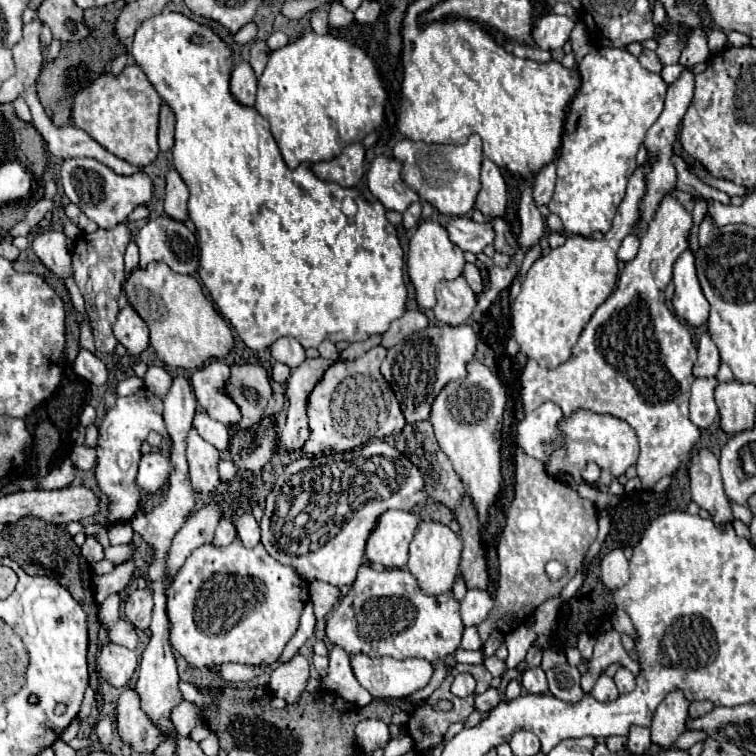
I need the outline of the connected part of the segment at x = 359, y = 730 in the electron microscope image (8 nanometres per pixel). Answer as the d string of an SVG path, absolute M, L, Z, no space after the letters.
M362 719L356 725L356 743L364 753L370 753L390 741L388 725L378 719Z

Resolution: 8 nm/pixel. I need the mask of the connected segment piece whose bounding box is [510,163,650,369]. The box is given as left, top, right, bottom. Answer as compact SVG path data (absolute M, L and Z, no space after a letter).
M646 163L640 169L636 169L634 175L630 177L626 197L620 203L618 213L616 213L616 217L612 221L612 227L610 227L610 231L606 233L606 237L602 241L588 239L588 237L582 237L582 235L568 235L564 245L552 249L548 255L542 255L528 269L528 273L526 273L526 277L522 281L522 289L520 289L518 297L510 305L511 327L512 336L518 341L522 353L526 357L530 357L530 359L536 359L538 365L554 369L556 365L562 365L564 361L568 361L572 357L574 345L580 339L580 331L586 327L586 323L590 321L594 311L614 291L614 285L616 285L616 279L618 279L618 257L616 257L616 251L618 251L622 239L628 233L632 233L632 229L634 229L634 225L636 225L638 217L640 217L638 215L638 203L640 203L640 197L644 195L644 173L648 171L648 165L650 163Z

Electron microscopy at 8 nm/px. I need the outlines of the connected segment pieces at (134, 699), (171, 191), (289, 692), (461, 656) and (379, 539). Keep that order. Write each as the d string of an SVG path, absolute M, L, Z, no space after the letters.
M126 689L116 705L118 733L124 743L132 745L136 751L152 751L162 745L168 735L154 723L140 705L140 695L134 689Z
M170 169L166 173L166 197L164 197L164 211L176 219L184 221L188 217L186 211L188 205L188 187L184 185L182 177L178 175L176 169Z
M296 653L292 659L276 665L270 675L270 689L274 697L286 699L288 703L298 701L304 685L308 681L308 659L302 653Z
M458 649L458 651L456 651L456 659L458 659L460 663L480 665L482 659L484 659L484 655L482 655L482 651L462 651L462 649Z
M390 509L376 519L374 531L366 541L366 561L384 567L406 567L408 545L416 531L418 515L412 511Z

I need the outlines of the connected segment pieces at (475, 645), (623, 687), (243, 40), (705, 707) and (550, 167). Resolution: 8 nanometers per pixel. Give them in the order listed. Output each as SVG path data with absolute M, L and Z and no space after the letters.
M472 625L472 627L466 627L464 629L464 635L462 635L462 649L480 649L482 645L482 639L480 639L480 633L478 633L478 627Z
M620 667L616 671L616 675L614 675L614 683L616 683L620 695L626 695L626 693L630 693L634 689L634 675L628 669Z
M251 21L243 26L235 35L234 41L237 45L241 46L251 42L257 35L258 27Z
M694 701L690 703L690 719L698 719L704 717L706 713L710 713L714 709L714 705L710 701Z
M556 161L546 163L536 179L534 179L534 201L536 205L548 205L554 193L554 181L556 181Z

